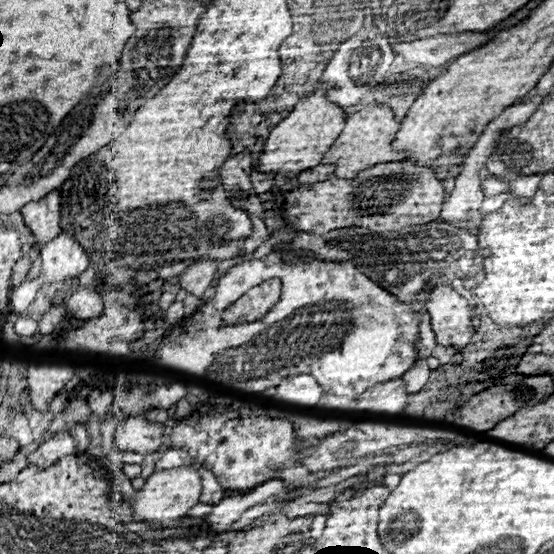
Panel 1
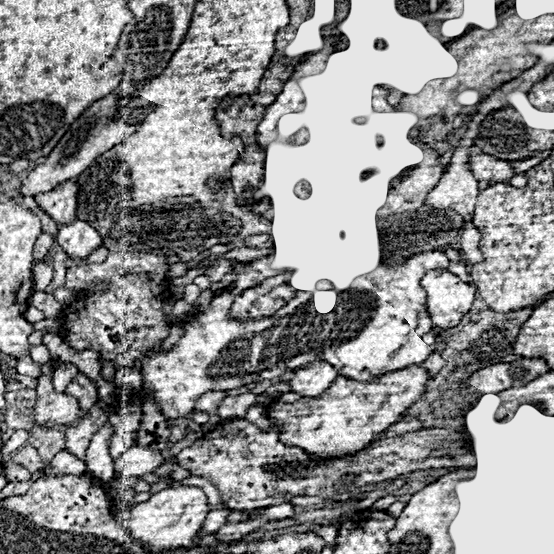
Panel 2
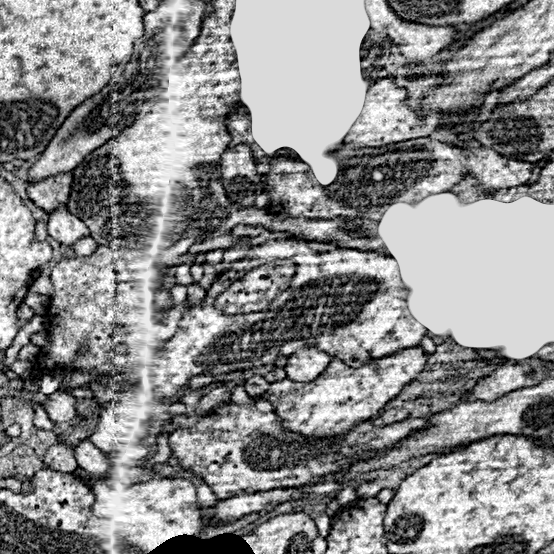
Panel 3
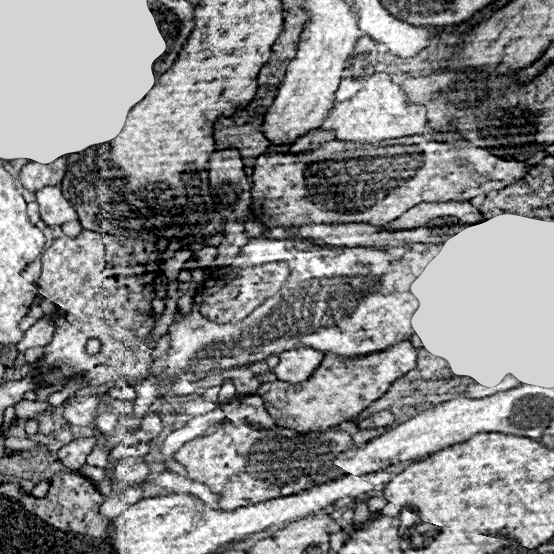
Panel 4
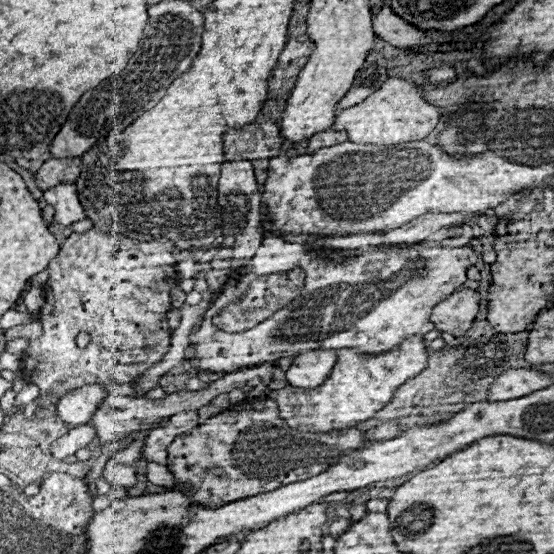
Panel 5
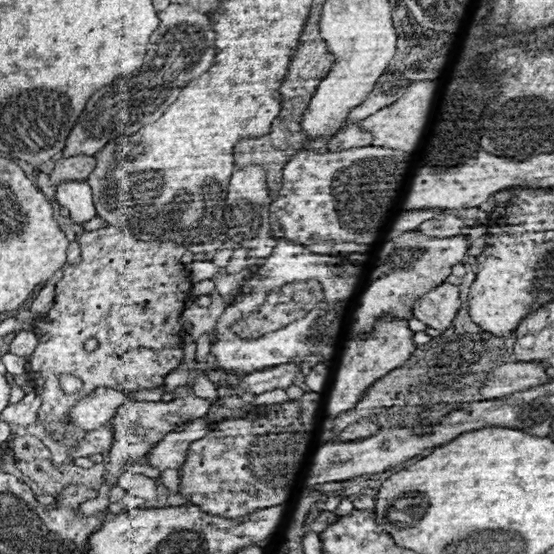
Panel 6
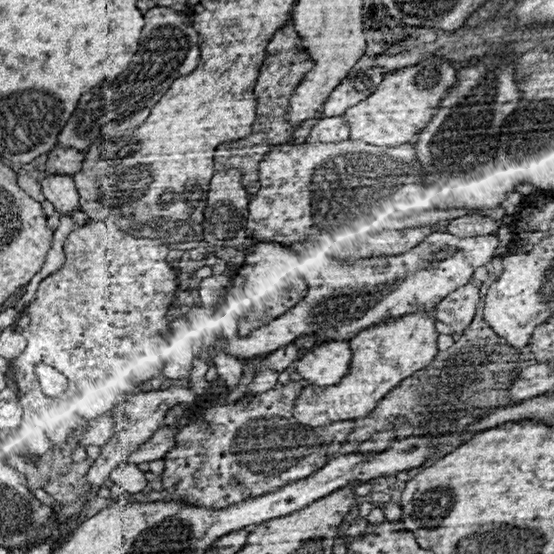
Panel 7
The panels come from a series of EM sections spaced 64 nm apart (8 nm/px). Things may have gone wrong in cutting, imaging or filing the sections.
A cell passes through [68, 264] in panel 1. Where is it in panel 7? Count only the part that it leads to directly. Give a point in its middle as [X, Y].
[61, 190]

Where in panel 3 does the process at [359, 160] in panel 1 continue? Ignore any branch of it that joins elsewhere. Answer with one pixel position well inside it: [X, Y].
[383, 117]

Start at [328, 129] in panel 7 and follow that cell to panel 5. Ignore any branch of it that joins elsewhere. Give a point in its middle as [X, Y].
[329, 137]

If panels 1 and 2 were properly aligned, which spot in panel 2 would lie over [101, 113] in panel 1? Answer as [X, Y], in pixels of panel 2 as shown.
[112, 114]

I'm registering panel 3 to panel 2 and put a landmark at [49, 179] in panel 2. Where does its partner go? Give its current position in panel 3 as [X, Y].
[39, 177]

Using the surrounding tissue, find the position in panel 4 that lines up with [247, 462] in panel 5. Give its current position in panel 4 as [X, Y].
[258, 468]

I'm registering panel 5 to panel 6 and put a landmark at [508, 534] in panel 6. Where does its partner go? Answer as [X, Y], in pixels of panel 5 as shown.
[518, 538]

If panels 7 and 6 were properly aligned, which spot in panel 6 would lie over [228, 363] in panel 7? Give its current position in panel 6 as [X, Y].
[234, 372]

